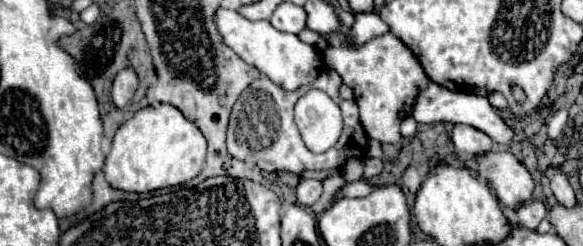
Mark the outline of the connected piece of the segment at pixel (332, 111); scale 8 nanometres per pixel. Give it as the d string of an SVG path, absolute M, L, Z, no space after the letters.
M308 91L294 107L294 119L306 147L324 153L338 141L342 133L340 107L324 91Z

